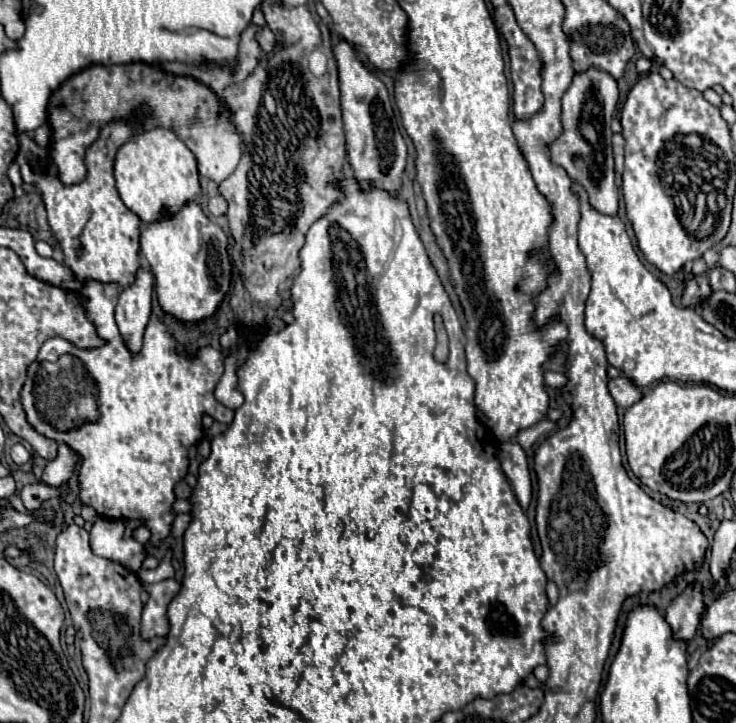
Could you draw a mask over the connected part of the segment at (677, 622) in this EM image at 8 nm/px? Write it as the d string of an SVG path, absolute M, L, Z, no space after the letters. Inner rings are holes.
M689 583L683 593L671 601L665 613L665 619L669 621L677 639L689 641L695 635L703 609L703 587L699 583Z

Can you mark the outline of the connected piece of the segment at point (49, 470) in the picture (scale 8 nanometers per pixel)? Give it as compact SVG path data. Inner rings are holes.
M61 443L57 457L45 465L43 475L41 475L41 483L49 485L49 487L65 485L71 479L71 475L75 473L77 463L79 463L79 455L69 445Z

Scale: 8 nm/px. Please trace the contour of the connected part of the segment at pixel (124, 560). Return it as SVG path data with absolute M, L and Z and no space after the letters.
M99 517L89 533L91 549L95 555L117 561L133 571L141 569L141 563L147 557L145 545L133 537L125 537L125 525L121 521Z

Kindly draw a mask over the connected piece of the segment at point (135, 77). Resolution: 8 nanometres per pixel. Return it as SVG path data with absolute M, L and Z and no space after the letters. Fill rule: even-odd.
M127 63L127 65L89 65L79 73L71 75L49 99L51 145L49 157L57 165L57 177L63 185L81 183L87 175L85 151L99 139L99 131L113 121L135 121L143 111L151 117L141 119L135 131L143 133L153 127L165 127L193 151L199 163L199 173L215 183L225 181L241 159L241 137L231 119L231 111L221 99L189 75L173 75L157 65L149 63Z

